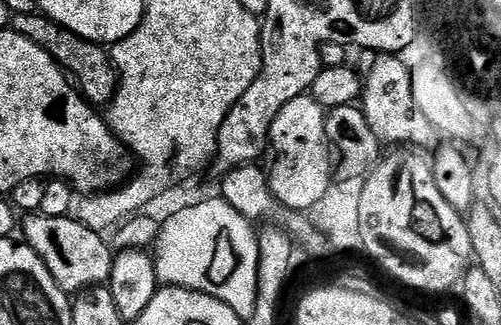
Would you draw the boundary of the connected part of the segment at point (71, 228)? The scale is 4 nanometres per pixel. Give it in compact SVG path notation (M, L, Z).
M30 214L21 223L23 241L31 247L47 270L54 276L55 283L67 294L77 294L94 285L107 283L112 271L113 253L109 243L99 231L86 228L79 219L72 216L46 217L44 214Z

